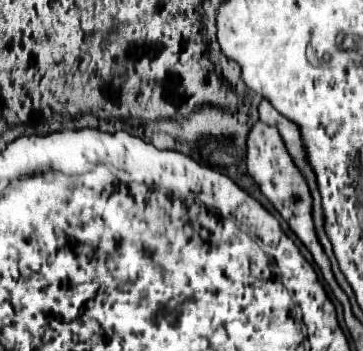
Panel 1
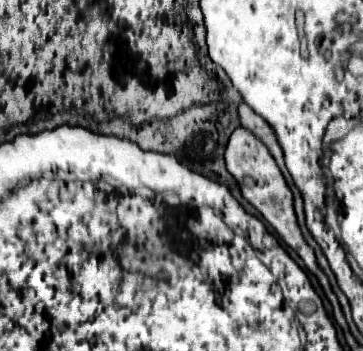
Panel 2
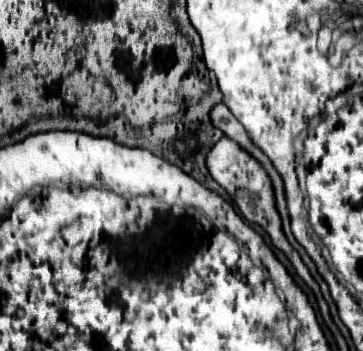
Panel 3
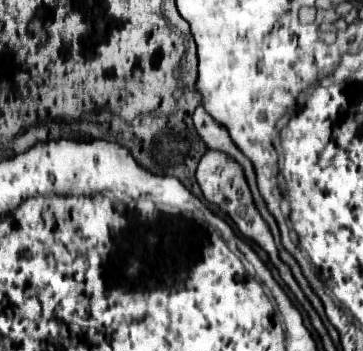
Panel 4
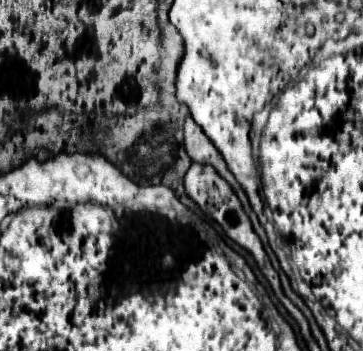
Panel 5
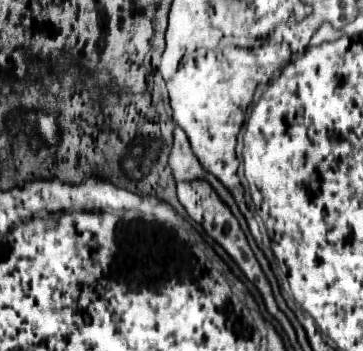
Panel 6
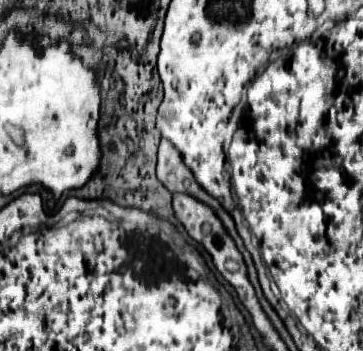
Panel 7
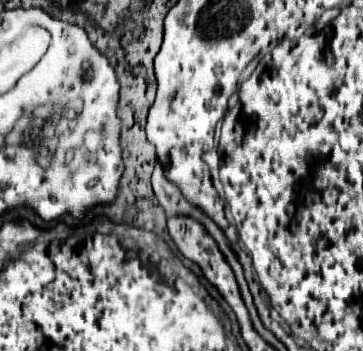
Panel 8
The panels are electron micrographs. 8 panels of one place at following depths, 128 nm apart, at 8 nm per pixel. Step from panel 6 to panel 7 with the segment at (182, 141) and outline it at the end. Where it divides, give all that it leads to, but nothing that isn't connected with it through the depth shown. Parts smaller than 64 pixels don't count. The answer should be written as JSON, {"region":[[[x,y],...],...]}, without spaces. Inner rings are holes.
{"region":[[[168,140],[160,142],[160,150],[158,150],[158,180],[162,184],[166,184],[166,188],[170,192],[188,192],[192,196],[196,196],[200,202],[212,204],[216,210],[218,206],[222,206],[214,196],[210,196],[192,176],[192,172],[188,170],[188,166],[182,160],[182,154],[176,152],[176,146],[170,144]]]}

